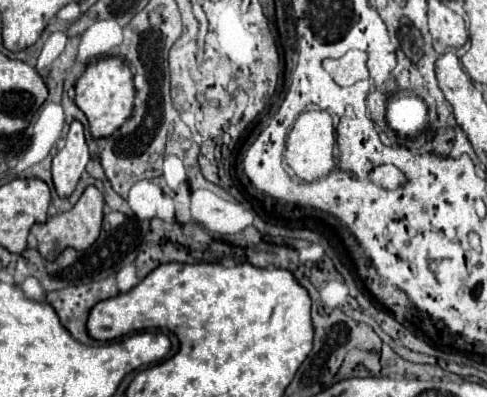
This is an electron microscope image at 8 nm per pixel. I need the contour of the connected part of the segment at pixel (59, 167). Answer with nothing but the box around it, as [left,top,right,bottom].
[53,120,91,196]

